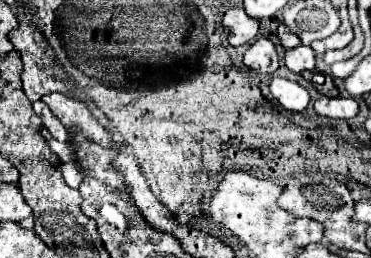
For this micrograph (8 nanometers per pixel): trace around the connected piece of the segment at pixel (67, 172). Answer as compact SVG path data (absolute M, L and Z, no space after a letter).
M66 162L62 166L62 172L64 172L64 180L68 186L74 186L78 188L80 182L82 182L82 172L80 172L80 166L76 162Z

